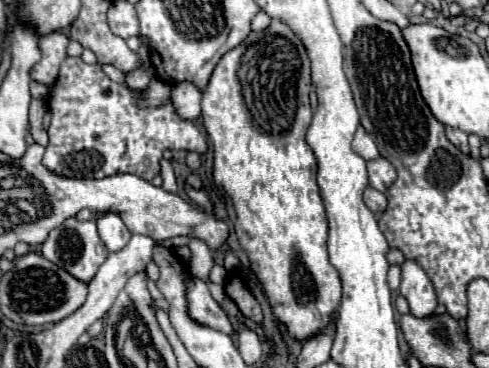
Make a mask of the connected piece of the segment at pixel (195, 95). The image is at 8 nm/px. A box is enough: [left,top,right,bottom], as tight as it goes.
[171,82,201,118]

